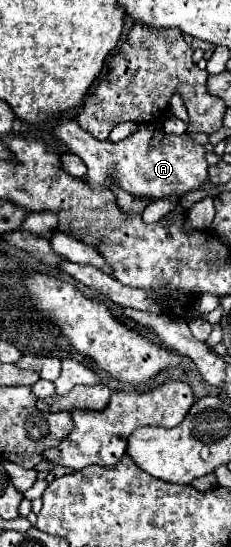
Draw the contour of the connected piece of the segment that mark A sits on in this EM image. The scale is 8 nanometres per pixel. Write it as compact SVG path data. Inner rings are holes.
M57 119L53 121L53 133L57 139L69 145L71 153L79 155L87 165L87 183L91 187L105 185L109 187L109 177L115 177L121 183L121 189L139 195L151 197L157 201L165 195L177 193L179 197L187 191L197 189L203 181L207 181L207 163L205 163L205 149L203 145L191 141L187 135L165 135L157 147L149 147L153 131L151 125L141 125L139 131L129 135L127 139L113 143L113 141L99 141L87 131L83 131L77 121L73 119Z

